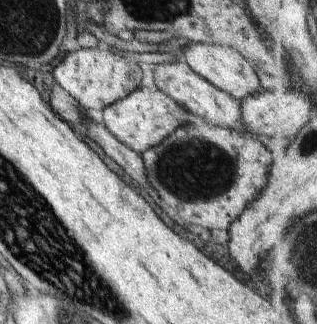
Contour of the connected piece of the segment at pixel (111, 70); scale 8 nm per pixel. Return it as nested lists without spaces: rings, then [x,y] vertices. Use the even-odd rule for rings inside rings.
[[[103,45],[66,53],[64,59],[58,59],[54,68],[54,81],[76,99],[79,107],[85,111],[101,111],[117,100],[127,97],[140,87],[142,77],[143,72],[134,58]]]

